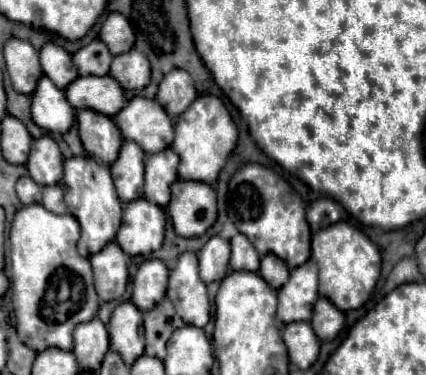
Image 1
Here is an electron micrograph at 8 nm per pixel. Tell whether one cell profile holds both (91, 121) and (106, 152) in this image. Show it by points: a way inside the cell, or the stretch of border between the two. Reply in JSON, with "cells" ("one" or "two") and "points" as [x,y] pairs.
{"cells":"one","points":[[99,151]]}

